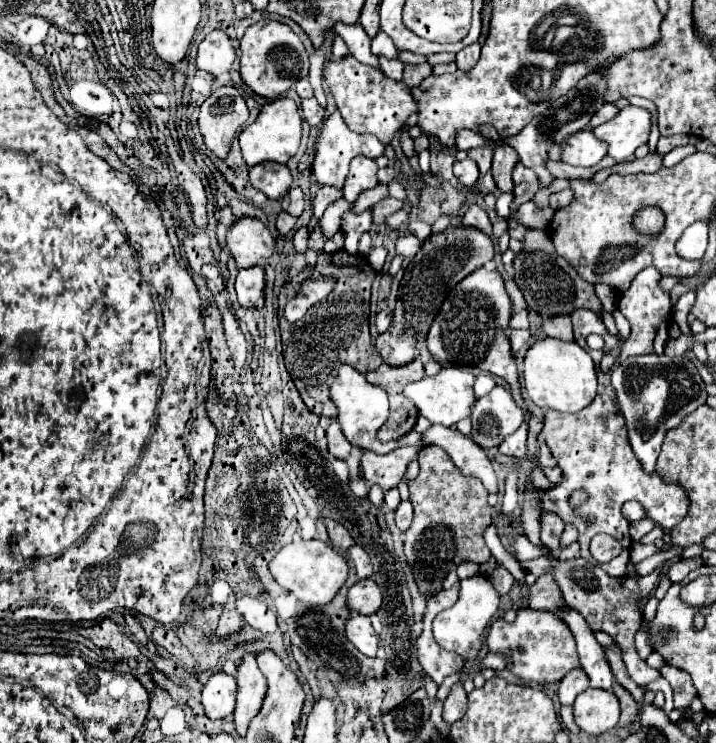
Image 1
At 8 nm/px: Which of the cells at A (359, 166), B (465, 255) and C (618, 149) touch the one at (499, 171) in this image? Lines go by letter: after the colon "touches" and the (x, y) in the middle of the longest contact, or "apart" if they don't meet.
A: apart
B: apart
C: apart

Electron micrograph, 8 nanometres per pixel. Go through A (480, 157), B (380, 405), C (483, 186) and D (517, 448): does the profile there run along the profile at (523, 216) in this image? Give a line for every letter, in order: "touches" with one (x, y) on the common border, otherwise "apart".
A: apart
B: apart
C: apart
D: apart

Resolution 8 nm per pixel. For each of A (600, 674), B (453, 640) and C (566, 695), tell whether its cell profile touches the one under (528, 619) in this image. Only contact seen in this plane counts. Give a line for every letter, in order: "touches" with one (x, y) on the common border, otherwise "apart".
A: touches (573, 637)
B: touches (485, 633)
C: touches (568, 671)

